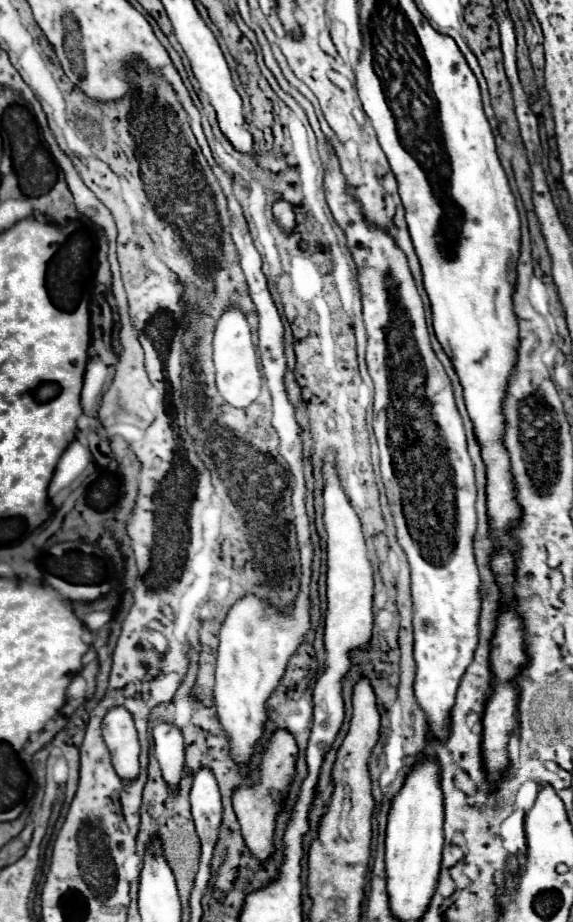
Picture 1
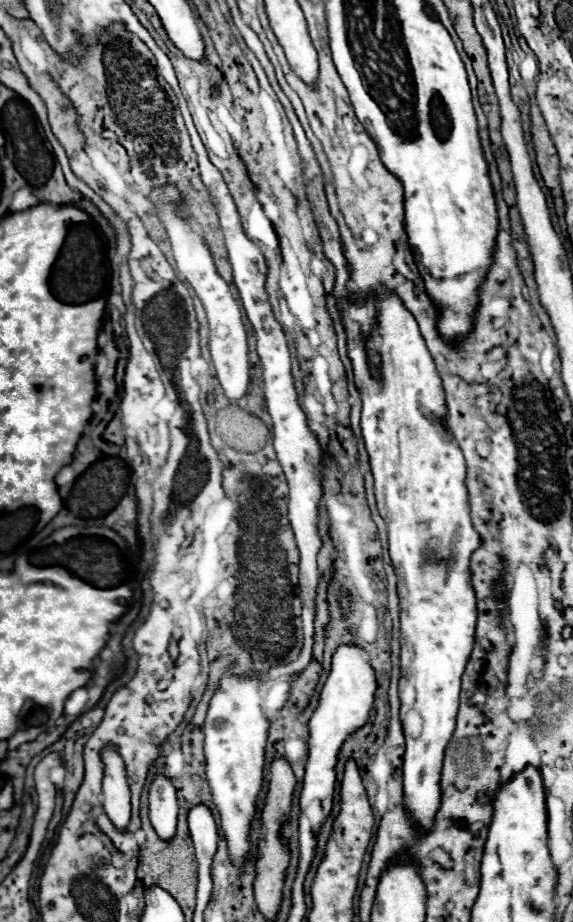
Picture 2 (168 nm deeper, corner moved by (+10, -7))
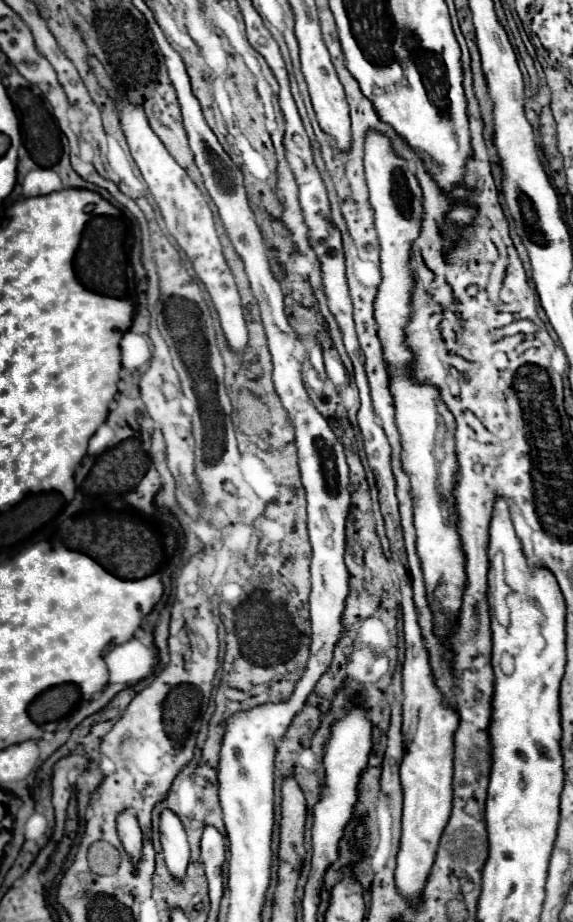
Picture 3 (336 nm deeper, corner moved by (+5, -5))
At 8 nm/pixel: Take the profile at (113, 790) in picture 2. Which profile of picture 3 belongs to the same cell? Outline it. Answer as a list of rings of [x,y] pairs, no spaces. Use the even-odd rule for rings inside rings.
[[[131,812],[119,814],[117,830],[119,830],[123,850],[127,852],[129,860],[133,864],[137,864],[141,860],[141,856],[143,856],[143,834],[139,830],[139,824],[135,822],[135,816]]]

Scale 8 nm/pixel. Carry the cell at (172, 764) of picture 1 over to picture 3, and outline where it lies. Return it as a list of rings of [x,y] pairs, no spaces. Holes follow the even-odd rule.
[[[171,810],[161,814],[161,848],[173,880],[183,882],[189,866],[189,844],[181,820]]]

